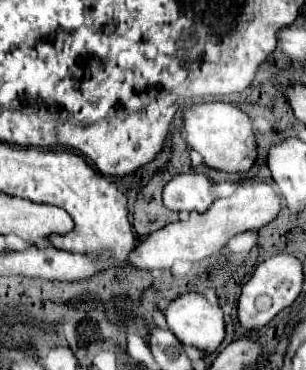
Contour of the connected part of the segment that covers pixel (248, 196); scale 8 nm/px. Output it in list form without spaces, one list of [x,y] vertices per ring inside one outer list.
[[[244,183],[236,189],[234,195],[218,199],[204,213],[190,213],[190,219],[176,221],[166,225],[160,231],[154,231],[148,239],[144,239],[128,257],[128,263],[140,269],[170,269],[178,261],[202,261],[214,253],[218,253],[228,239],[250,231],[260,229],[282,211],[284,199],[276,193],[276,187],[268,183]]]

